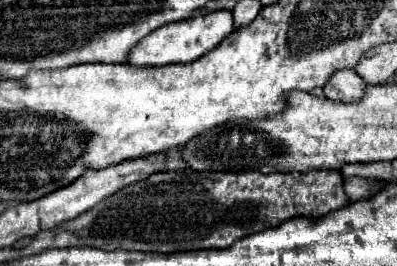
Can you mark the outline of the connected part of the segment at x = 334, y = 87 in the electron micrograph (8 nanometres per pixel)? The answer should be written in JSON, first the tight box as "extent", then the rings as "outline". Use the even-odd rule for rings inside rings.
{"extent":[324,70,368,104],"outline":[[[346,70],[346,72],[336,72],[330,78],[330,84],[326,84],[324,94],[328,100],[352,104],[352,102],[362,100],[366,88],[368,88],[368,84],[356,72]]]}

